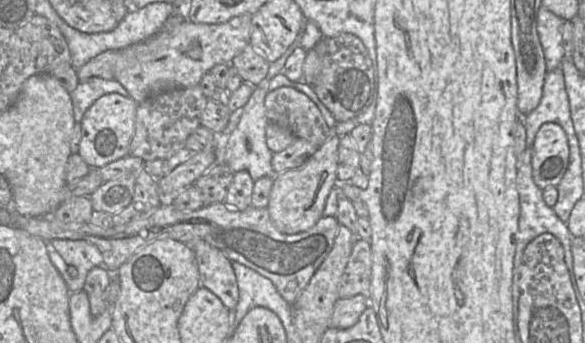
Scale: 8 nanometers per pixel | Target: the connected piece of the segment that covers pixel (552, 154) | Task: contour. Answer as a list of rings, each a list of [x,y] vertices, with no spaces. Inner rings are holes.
[[[544,123],[536,134],[532,148],[532,174],[535,183],[544,189],[557,187],[569,165],[569,141],[558,123]]]

